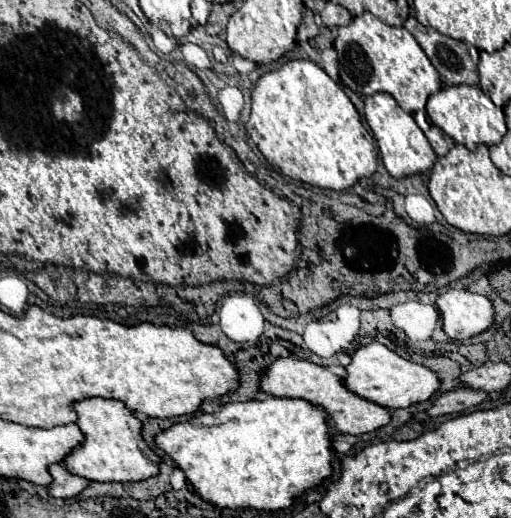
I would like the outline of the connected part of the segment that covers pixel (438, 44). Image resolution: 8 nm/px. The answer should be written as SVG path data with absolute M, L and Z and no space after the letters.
M410 16L404 22L404 28L422 46L422 50L430 58L432 66L440 72L442 82L446 86L456 86L456 84L476 86L478 84L478 66L472 60L468 46L464 42L444 36L434 28L422 26L414 16Z

